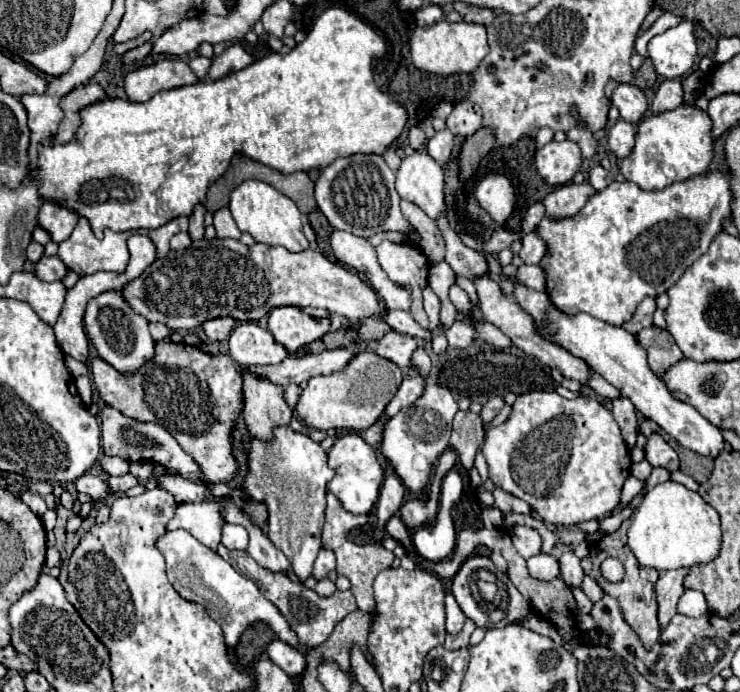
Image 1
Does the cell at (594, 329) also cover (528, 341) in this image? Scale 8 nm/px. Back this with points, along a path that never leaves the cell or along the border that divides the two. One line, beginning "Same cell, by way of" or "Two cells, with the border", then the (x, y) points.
Two cells, with the border (535, 324), (534, 330), (537, 331), (537, 335), (549, 340), (549, 343), (557, 344), (557, 347), (565, 348), (565, 351), (583, 360)

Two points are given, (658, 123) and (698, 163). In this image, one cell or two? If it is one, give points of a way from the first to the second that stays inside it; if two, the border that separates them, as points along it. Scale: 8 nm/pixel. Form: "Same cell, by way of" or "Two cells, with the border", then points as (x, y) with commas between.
Same cell, by way of (676, 145), (696, 166)

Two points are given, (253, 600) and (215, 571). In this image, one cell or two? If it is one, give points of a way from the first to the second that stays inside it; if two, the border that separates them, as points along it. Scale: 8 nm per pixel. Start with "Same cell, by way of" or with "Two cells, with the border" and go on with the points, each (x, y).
Same cell, by way of (244, 601)

